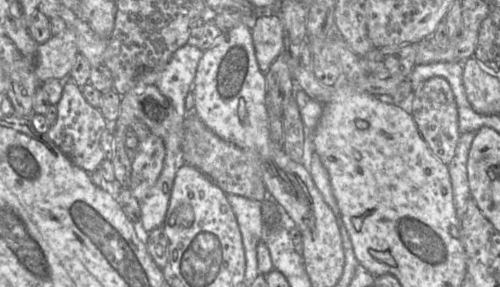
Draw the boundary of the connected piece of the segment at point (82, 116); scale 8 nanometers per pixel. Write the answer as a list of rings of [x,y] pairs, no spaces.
[[[70,77],[63,86],[62,96],[57,103],[57,120],[46,135],[77,167],[88,173],[96,170],[105,159],[100,144],[106,127],[106,120],[100,110],[92,107],[84,98],[81,88]]]

